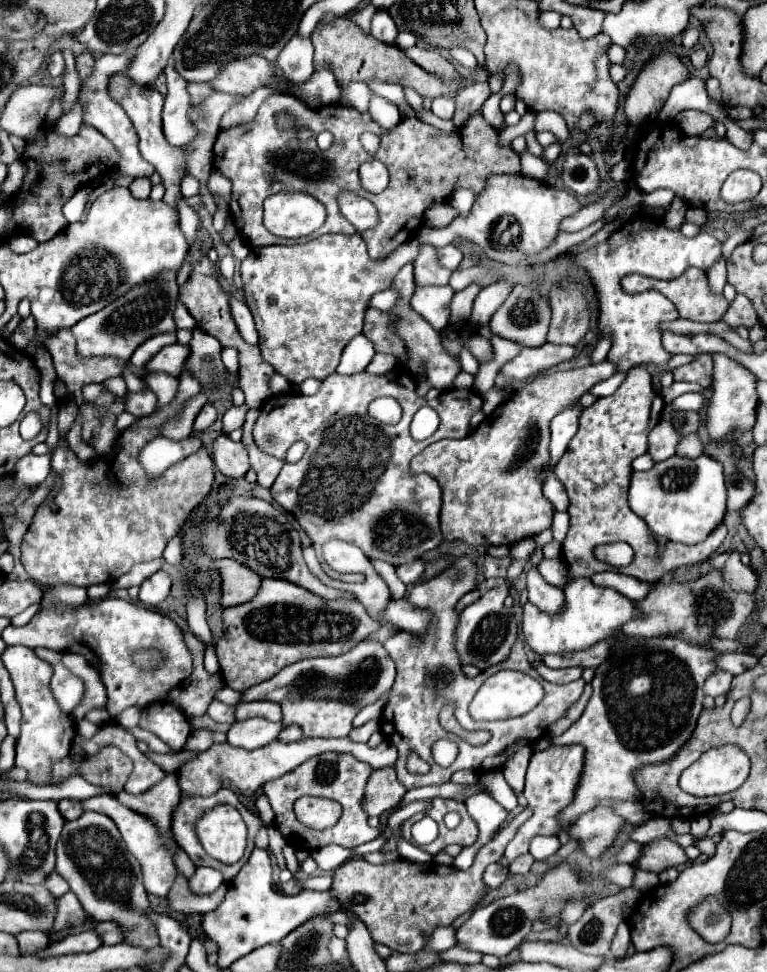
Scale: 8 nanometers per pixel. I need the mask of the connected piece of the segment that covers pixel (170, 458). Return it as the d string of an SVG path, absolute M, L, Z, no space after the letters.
M156 437L140 451L140 463L146 469L146 475L158 477L166 471L166 467L180 461L180 457L186 457L202 447L202 441L198 437L186 437L182 441L172 441L168 437Z

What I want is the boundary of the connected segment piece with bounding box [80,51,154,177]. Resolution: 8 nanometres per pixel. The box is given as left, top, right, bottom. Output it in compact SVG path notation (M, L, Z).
M134 51L132 53L120 53L120 55L100 55L98 61L96 61L96 69L94 69L92 77L88 77L86 83L84 83L84 89L80 93L80 99L84 103L84 123L96 127L120 151L122 161L118 163L118 171L122 171L124 175L130 175L130 177L150 177L154 173L154 167L146 159L142 159L140 151L138 151L138 135L136 135L136 131L132 127L132 121L126 117L126 113L120 109L120 105L114 103L108 97L108 93L106 93L108 79L114 73L122 71L122 69L126 71L128 65L130 65L130 61L132 61L132 57L134 57Z

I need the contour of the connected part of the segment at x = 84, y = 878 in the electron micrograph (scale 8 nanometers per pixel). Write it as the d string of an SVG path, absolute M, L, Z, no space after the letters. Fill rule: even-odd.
M84 811L76 821L70 821L64 825L60 839L58 839L58 845L56 845L56 873L68 881L70 891L80 899L84 911L92 919L114 921L124 929L124 943L126 945L142 947L146 951L160 947L156 925L148 917L150 901L148 901L148 893L142 885L140 865L138 865L138 861L134 861L134 855L126 849L122 835L110 817L106 817L102 813L94 813L94 811Z

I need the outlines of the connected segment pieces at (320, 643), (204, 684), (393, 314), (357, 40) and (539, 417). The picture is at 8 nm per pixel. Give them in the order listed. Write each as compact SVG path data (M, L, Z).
M262 579L252 601L222 611L224 633L216 639L216 655L224 683L236 691L274 677L286 665L306 657L342 655L378 629L358 601L322 601L310 591L282 579Z
M184 633L184 643L192 653L194 671L188 679L184 679L168 693L168 701L184 711L188 717L202 717L208 709L208 703L214 699L216 689L220 689L224 683L220 675L210 675L204 669L204 643L192 633Z
M404 265L398 275L394 277L390 289L394 289L398 293L398 303L396 307L392 307L390 311L386 311L388 319L390 319L390 329L404 341L406 349L408 349L408 361L404 363L404 367L412 373L412 375L418 375L420 371L426 373L426 379L432 383L434 389L438 391L446 391L452 387L452 379L460 373L460 363L450 357L446 353L446 349L442 347L442 341L440 341L440 335L436 329L432 329L426 321L422 321L422 317L418 317L418 313L414 313L414 309L410 309L410 299L412 299L412 293L414 293L414 277L412 277L412 265Z
M340 17L338 21L330 23L330 25L320 25L312 31L312 43L314 43L314 69L322 69L328 67L338 85L348 85L352 81L386 81L386 83L396 83L400 87L410 87L414 89L418 95L434 99L440 95L454 95L462 85L458 83L450 83L450 85L442 85L442 81L438 81L438 77L426 73L424 69L420 69L418 65L414 65L414 61L410 61L404 51L396 45L390 43L382 43L378 39L374 39L372 35L366 35L358 25L354 25L352 21Z
M602 361L598 365L588 365L572 371L558 371L546 377L536 377L528 381L520 391L514 393L506 403L502 403L492 415L486 417L474 429L472 435L464 439L442 439L432 443L422 453L418 453L410 461L410 469L414 475L426 473L438 481L442 489L442 535L446 541L464 541L472 547L478 545L514 545L524 537L534 537L542 529L552 523L552 505L542 495L542 481L546 477L546 467L550 463L548 457L548 441L550 441L550 419L560 411L572 407L576 399L590 391L592 385L614 375L614 365Z

